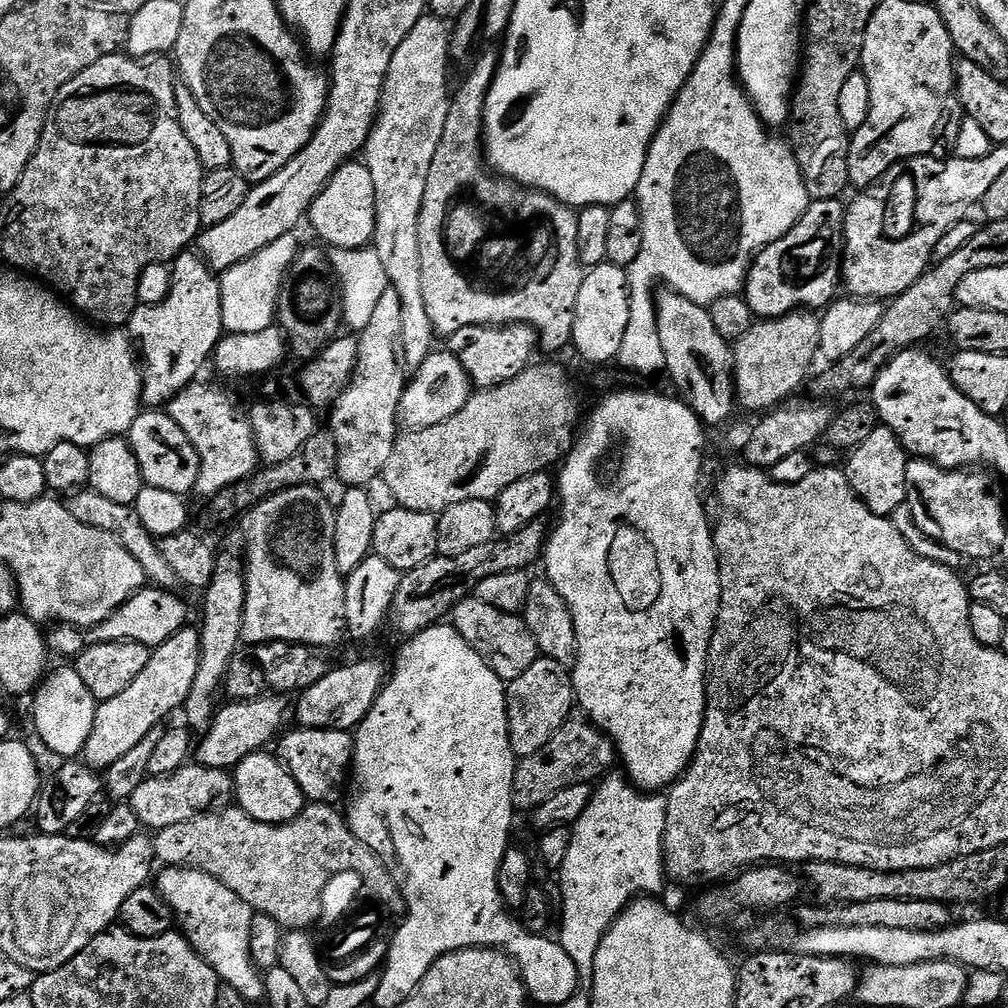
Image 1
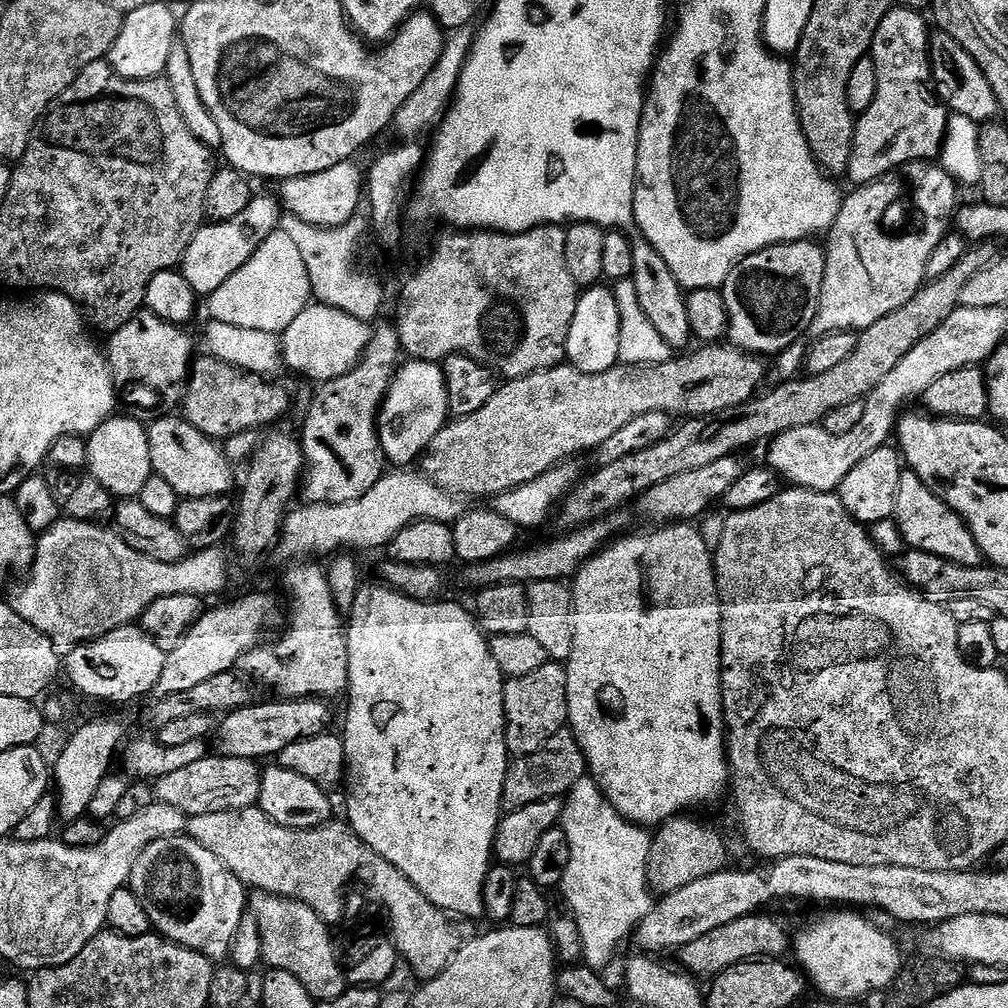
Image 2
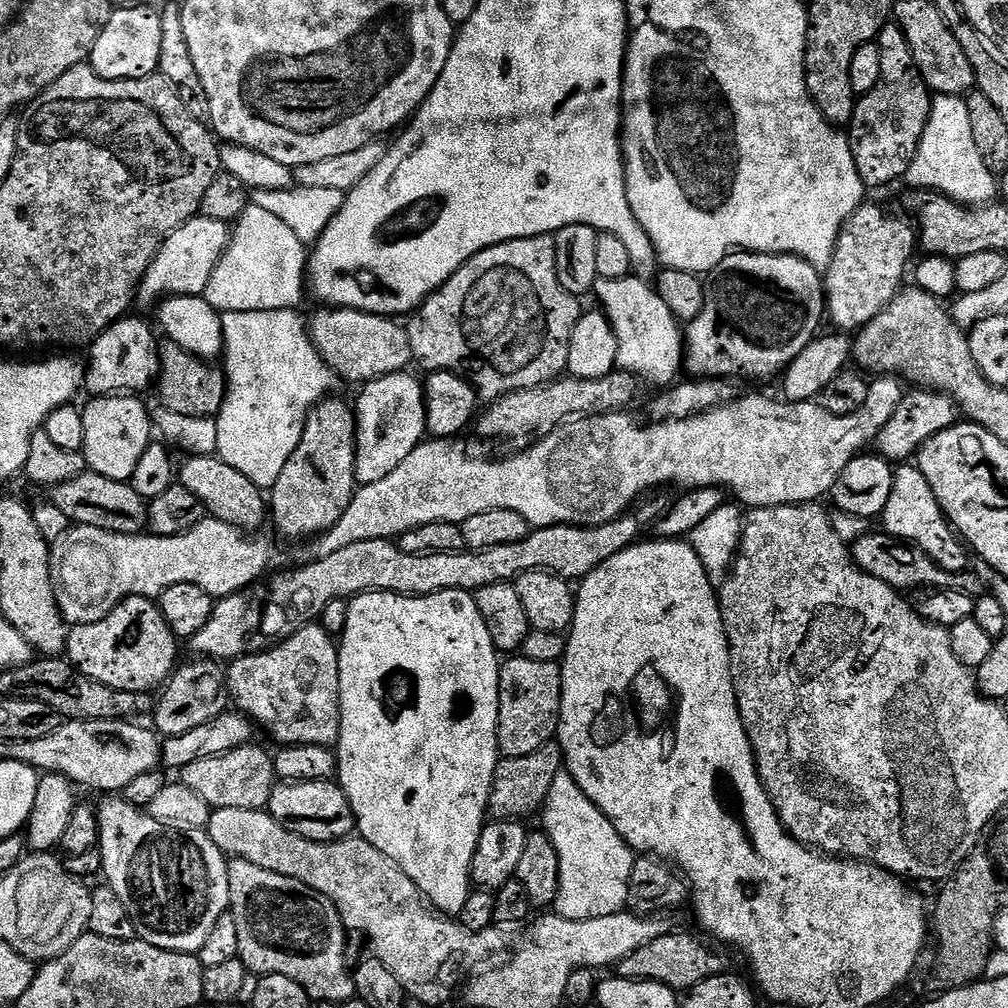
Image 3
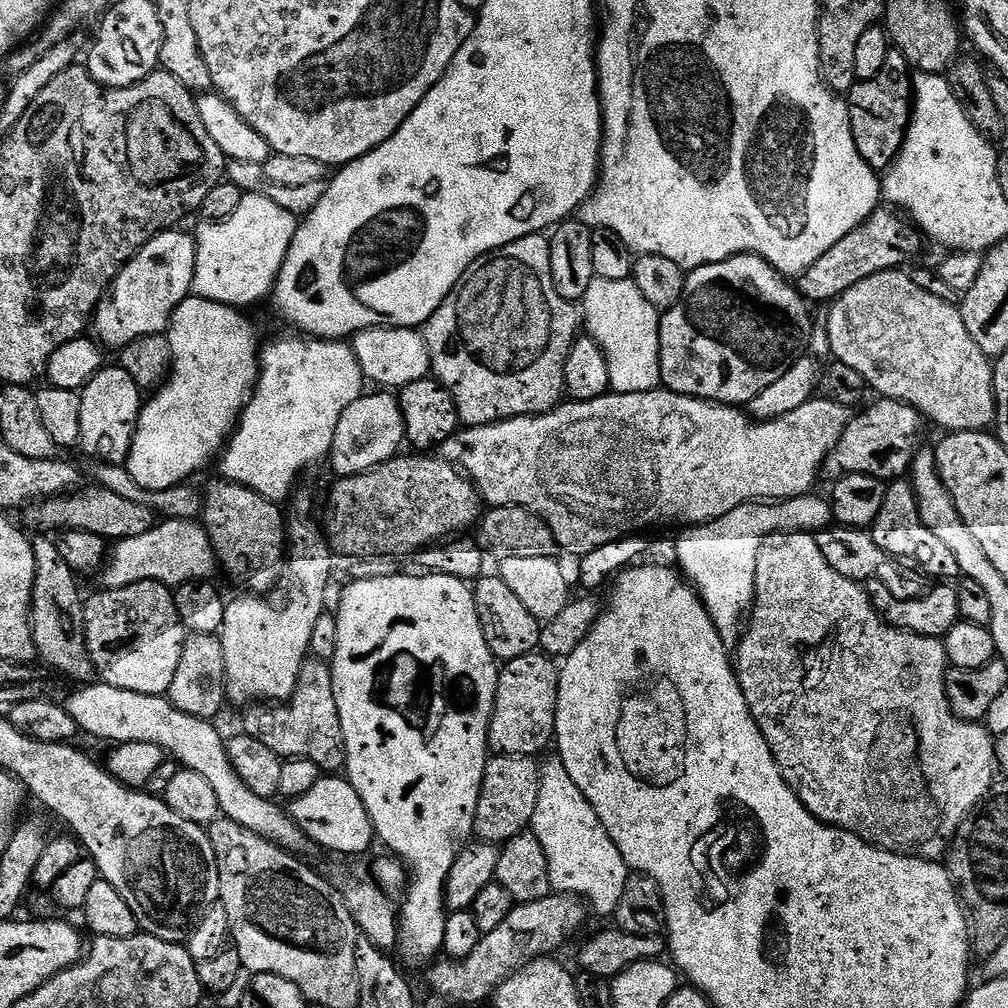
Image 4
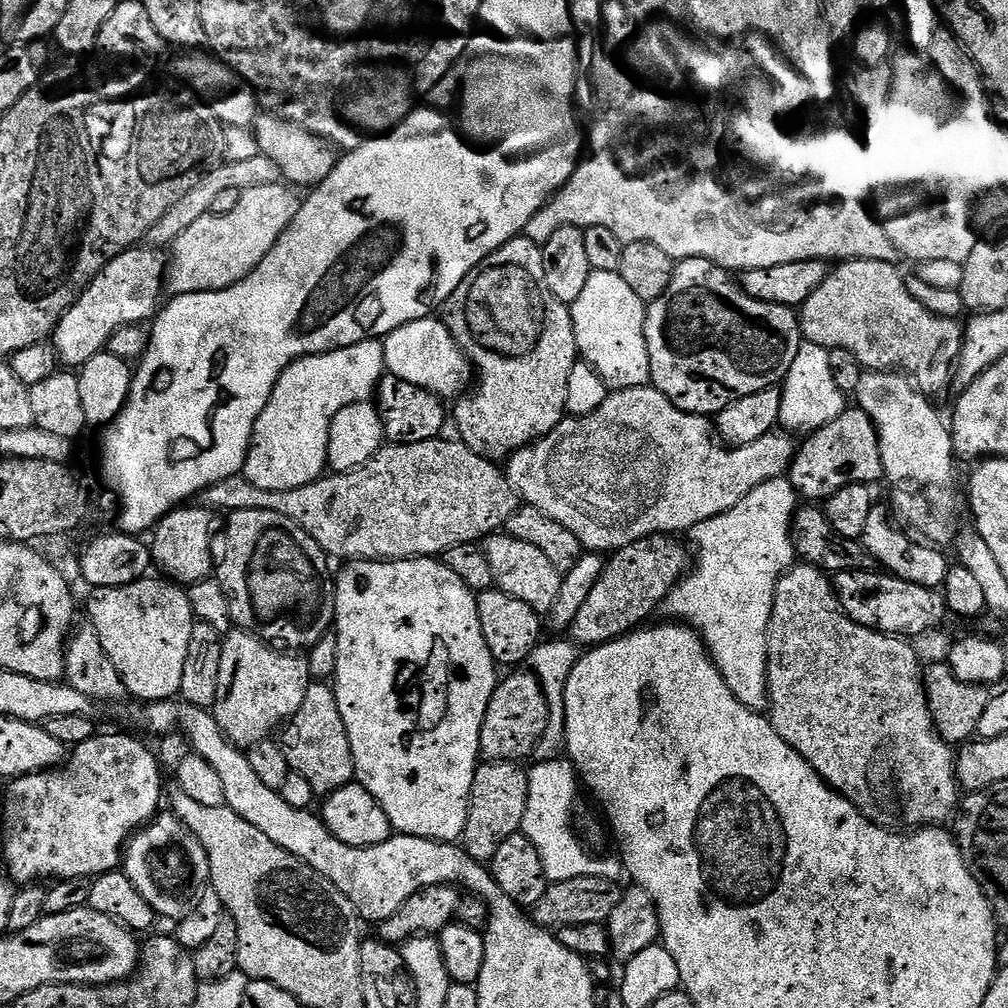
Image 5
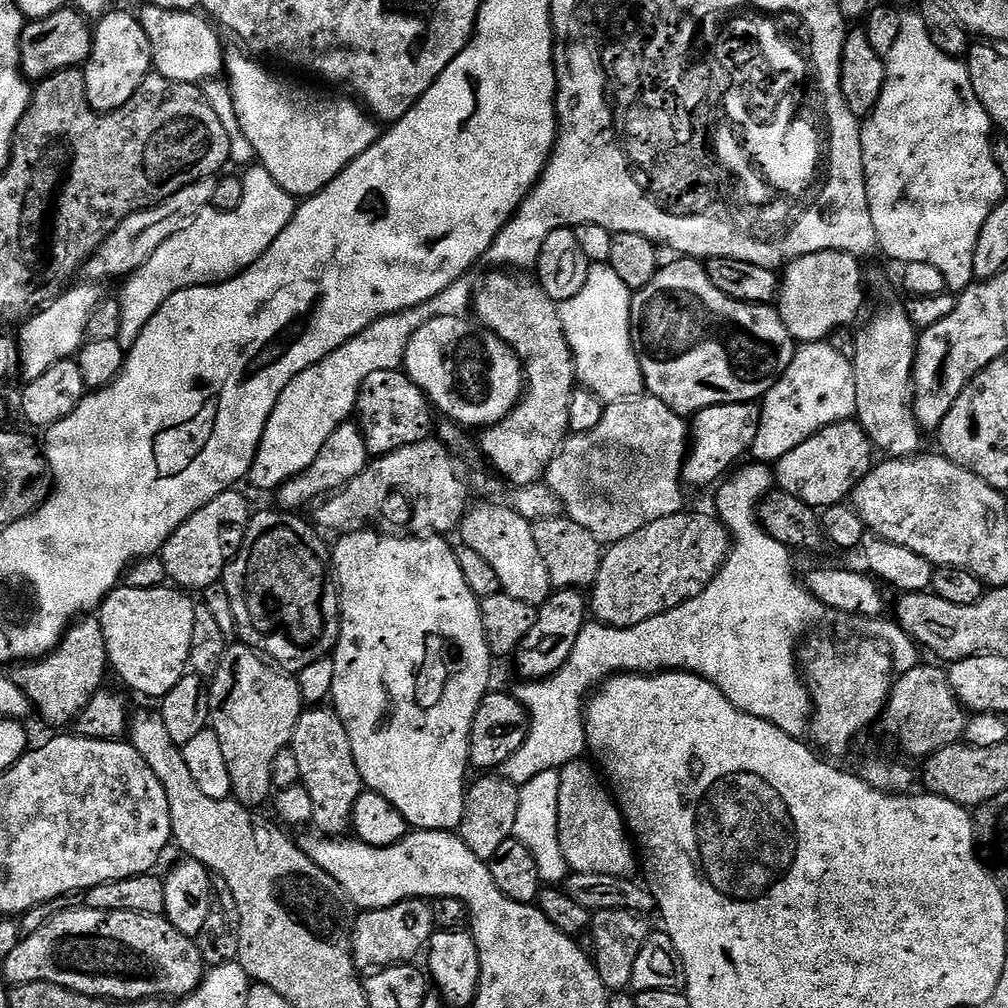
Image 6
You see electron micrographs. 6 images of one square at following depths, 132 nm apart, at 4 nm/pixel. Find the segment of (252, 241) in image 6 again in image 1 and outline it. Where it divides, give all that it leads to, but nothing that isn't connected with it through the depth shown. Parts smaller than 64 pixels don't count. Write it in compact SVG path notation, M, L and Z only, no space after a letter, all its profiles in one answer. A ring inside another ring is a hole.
M289 234L278 238L278 242L270 242L270 246L258 250L258 254L246 258L238 266L228 268L219 277L225 333L258 334L273 327L280 287L288 267L292 265L296 253L302 247L301 241L296 241L296 238L295 235Z

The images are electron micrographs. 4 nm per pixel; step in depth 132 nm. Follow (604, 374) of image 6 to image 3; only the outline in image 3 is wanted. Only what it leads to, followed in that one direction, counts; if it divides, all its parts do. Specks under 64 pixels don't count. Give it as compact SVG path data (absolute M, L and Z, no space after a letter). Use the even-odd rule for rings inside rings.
M597 280L594 296L600 299L602 309L618 342L617 365L623 371L653 384L656 390L664 390L677 383L676 375L682 372L684 363L684 336L682 324L670 314L666 302L657 294L655 287L643 280Z

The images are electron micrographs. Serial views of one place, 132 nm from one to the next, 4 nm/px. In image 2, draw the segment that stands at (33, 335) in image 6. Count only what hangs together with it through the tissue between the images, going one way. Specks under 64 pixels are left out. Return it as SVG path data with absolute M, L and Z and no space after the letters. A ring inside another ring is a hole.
M253 195L250 206L238 214L238 218L208 222L201 226L194 234L190 246L184 252L182 271L186 282L195 290L197 297L207 298L230 278L230 274L247 262L252 255L266 242L270 233L277 231L281 223L282 208L277 197Z

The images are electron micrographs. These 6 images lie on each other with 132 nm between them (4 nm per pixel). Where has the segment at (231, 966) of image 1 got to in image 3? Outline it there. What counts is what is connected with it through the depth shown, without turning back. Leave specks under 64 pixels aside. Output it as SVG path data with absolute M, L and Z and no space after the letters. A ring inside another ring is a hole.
M104 798L98 804L100 823L100 843L98 857L104 863L107 887L122 898L122 906L130 914L136 927L136 935L148 944L171 952L191 952L198 954L210 938L210 930L218 918L222 918L230 908L230 878L228 860L218 846L208 837L207 831L181 832L162 826L143 808L135 808L123 798Z

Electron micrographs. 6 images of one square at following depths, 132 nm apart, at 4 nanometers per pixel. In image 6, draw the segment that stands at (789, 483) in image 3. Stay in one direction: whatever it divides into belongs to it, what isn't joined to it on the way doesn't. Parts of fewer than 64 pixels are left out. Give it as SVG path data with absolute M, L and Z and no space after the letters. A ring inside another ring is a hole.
M647 394L631 396L629 400L619 400L617 404L607 405L602 414L602 422L598 422L598 426L594 426L594 430L569 435L550 462L546 473L546 483L550 491L560 499L567 519L578 522L578 526L582 526L582 530L590 530L590 534L594 534L594 538L601 546L611 546L622 542L622 538L630 538L630 534L642 530L642 526L650 526L650 522L658 522L658 518L666 518L670 514L685 511L684 492L686 493L686 488L682 483L682 477L684 474L684 457L688 455L689 447L690 424L685 417L679 416L674 410L670 410L670 406L666 406L666 402L653 396Z

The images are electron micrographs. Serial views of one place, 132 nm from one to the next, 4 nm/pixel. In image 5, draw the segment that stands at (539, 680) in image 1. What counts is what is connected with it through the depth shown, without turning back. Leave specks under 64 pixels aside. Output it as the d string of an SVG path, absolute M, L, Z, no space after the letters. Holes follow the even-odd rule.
M516 670L513 676L508 676L497 683L494 694L490 698L490 706L486 706L486 718L482 722L482 734L480 735L480 754L485 761L510 760L524 762L527 756L535 753L542 734L546 734L548 725L548 703L546 694L538 682L538 678L528 670Z

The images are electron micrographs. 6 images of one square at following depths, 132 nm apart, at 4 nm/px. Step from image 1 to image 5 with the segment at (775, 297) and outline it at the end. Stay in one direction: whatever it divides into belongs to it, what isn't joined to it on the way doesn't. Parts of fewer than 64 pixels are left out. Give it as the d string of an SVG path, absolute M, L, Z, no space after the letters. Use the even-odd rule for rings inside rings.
M706 258L681 260L673 267L670 286L666 286L666 294L662 294L662 298L658 298L652 304L647 305L644 333L646 334L646 350L650 354L651 387L657 388L662 394L666 394L666 398L670 398L670 402L674 402L674 406L678 406L678 410L709 418L715 417L716 413L721 412L726 406L730 406L750 394L758 394L758 390L782 385L794 363L794 358L798 355L802 341L800 318L793 309L781 304L758 302L754 298L750 298L741 290L739 283L734 279L733 273L729 272L727 268L719 268L717 264Z

